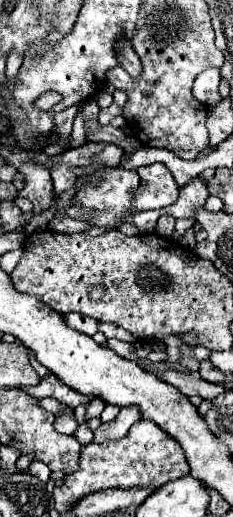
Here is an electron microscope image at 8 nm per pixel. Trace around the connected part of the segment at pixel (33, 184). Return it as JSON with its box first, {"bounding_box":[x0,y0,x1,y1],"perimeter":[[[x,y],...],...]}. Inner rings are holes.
{"bounding_box":[19,159,53,213],"perimeter":[[[29,159],[19,167],[19,173],[25,175],[25,187],[21,195],[33,203],[35,213],[47,211],[53,205],[53,181],[49,169]]]}

